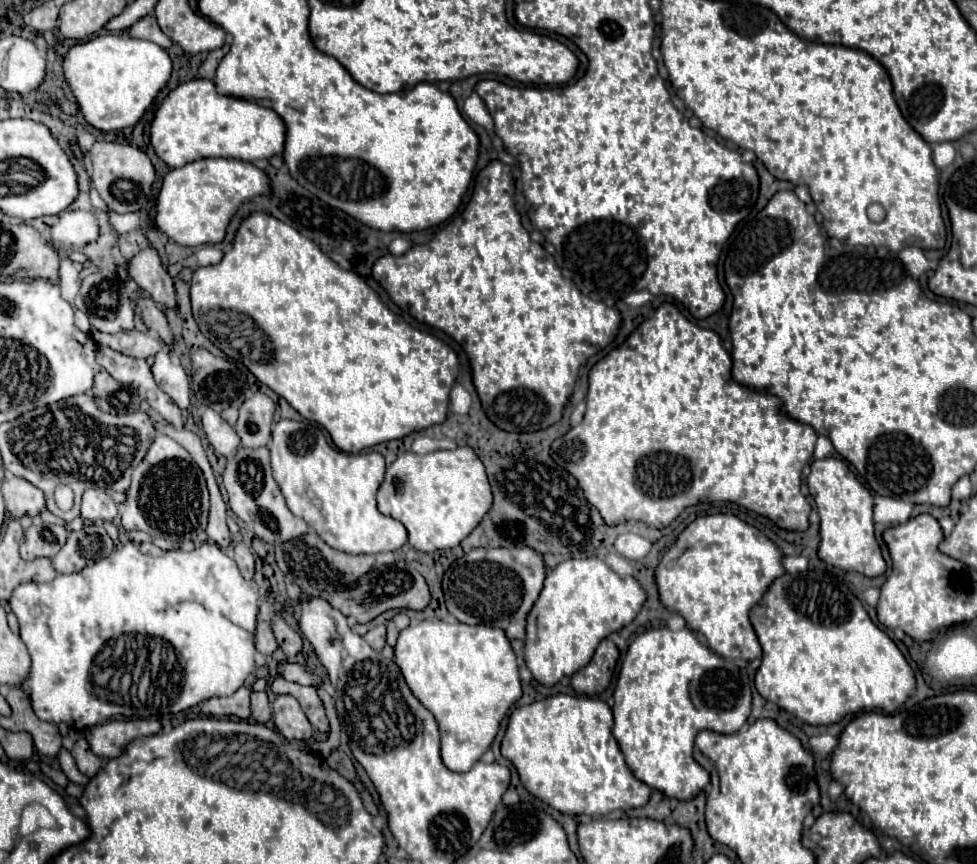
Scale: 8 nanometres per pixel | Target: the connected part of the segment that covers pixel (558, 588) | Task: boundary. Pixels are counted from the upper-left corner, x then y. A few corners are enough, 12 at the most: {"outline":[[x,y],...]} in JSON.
{"outline":[[596,556],[564,560],[530,610],[526,666],[554,686],[646,594]]}

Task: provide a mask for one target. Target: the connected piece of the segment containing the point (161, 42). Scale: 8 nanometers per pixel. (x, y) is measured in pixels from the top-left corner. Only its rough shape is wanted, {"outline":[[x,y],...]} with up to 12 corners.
{"outline":[[154,14],[138,20],[128,32],[166,48],[170,40],[158,26]]}

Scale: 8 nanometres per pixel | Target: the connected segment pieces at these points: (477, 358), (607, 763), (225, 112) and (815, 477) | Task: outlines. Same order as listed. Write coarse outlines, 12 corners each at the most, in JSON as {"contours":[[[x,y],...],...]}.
{"contours":[[[508,164],[372,276],[538,432],[622,316],[530,240]],[[604,700],[514,710],[502,756],[564,814],[648,804]],[[190,80],[166,96],[150,138],[170,168],[212,156],[282,154],[270,108]],[[812,462],[818,556],[864,576],[886,572],[870,490],[848,464]]]}

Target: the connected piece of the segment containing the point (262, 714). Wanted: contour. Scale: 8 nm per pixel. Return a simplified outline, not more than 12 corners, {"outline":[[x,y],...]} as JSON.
{"outline":[[252,692],[252,718],[266,724],[272,716],[266,692]]}

